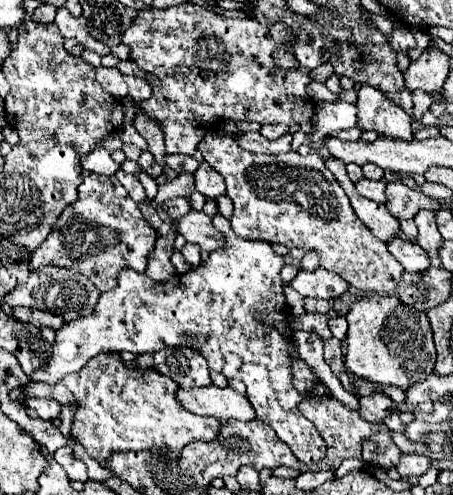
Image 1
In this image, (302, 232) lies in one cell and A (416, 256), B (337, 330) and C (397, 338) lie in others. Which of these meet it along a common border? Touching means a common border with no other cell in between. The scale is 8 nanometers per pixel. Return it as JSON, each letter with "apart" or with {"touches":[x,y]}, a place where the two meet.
{"A":{"touches":[394,257]},"B":"apart","C":{"touches":[380,293]}}

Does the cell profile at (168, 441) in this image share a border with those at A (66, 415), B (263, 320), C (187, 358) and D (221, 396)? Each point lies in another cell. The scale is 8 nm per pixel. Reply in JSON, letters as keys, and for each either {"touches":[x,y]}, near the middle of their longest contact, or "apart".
{"A":{"touches":[73,416]},"B":{"touches":[73,372]},"C":{"touches":[167,375]},"D":{"touches":[192,411]}}

